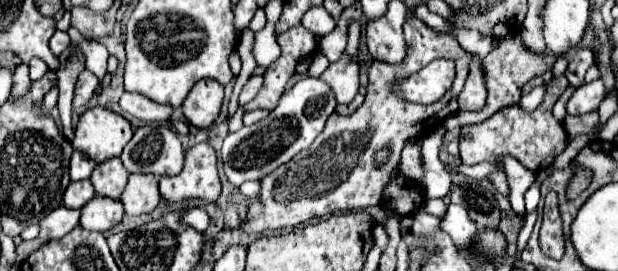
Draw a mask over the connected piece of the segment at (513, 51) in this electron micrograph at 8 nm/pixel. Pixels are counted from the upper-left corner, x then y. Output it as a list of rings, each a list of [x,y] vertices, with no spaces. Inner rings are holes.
[[[510,33],[508,37],[502,37],[498,41],[498,45],[482,59],[484,69],[486,69],[486,89],[488,89],[488,99],[486,99],[486,105],[482,107],[482,111],[456,111],[454,115],[448,117],[448,121],[442,123],[442,127],[446,131],[450,131],[450,129],[460,129],[460,127],[464,127],[468,123],[482,123],[484,119],[494,115],[498,109],[502,109],[506,105],[518,103],[520,101],[522,85],[528,83],[536,75],[544,75],[554,65],[556,59],[558,59],[558,55],[554,55],[550,51],[544,51],[544,53],[530,51],[522,43],[522,37],[518,33],[516,35]]]

